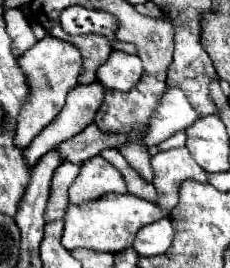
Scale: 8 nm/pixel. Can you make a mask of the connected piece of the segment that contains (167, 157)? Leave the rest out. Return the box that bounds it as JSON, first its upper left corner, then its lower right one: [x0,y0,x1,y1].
[150,148,206,218]

